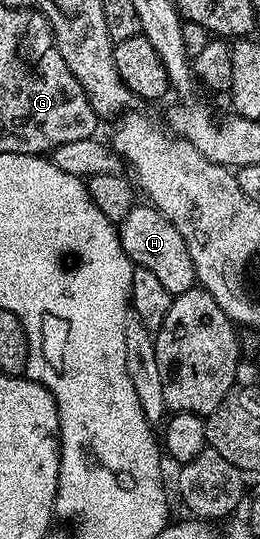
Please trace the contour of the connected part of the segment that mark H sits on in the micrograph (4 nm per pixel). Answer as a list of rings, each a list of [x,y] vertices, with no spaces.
[[[137,204],[125,216],[123,222],[118,223],[119,243],[127,258],[138,269],[153,272],[161,284],[173,296],[190,290],[196,285],[193,260],[189,256],[189,248],[185,248],[185,240],[181,240],[181,232],[177,232],[175,225],[154,206],[150,204]]]

